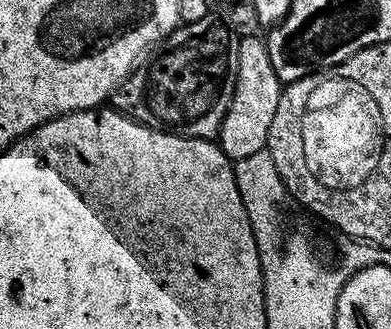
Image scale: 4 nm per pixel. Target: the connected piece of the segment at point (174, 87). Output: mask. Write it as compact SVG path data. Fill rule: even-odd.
M218 18L197 20L191 24L182 22L166 37L161 48L162 53L151 62L146 76L141 70L135 71L115 88L113 107L137 123L148 124L155 130L173 132L179 136L192 136L195 140L213 141L224 122L224 114L228 114L228 106L232 102L236 86L238 40L235 33Z

